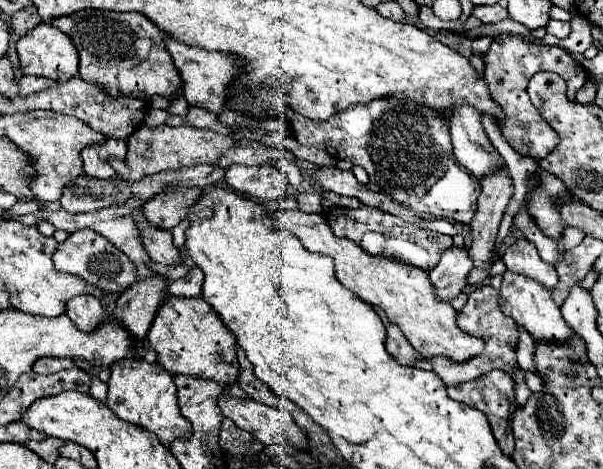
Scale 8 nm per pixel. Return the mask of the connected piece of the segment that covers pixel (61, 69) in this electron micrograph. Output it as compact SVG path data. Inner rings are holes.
M41 24L41 26L33 28L29 34L25 34L23 38L19 38L17 54L19 54L19 60L21 60L23 74L43 76L43 78L51 78L55 82L67 82L67 80L77 76L79 54L75 50L71 38L51 24Z

